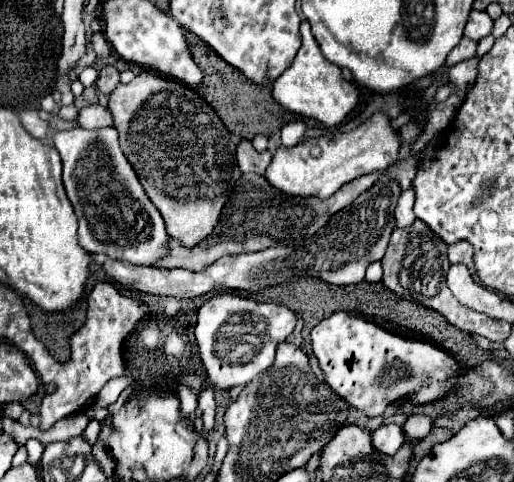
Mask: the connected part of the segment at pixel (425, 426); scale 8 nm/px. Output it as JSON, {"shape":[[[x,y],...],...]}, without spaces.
{"shape":[[[411,415],[405,423],[403,423],[403,431],[407,441],[409,439],[423,439],[429,435],[431,431],[431,421],[427,415]]]}

